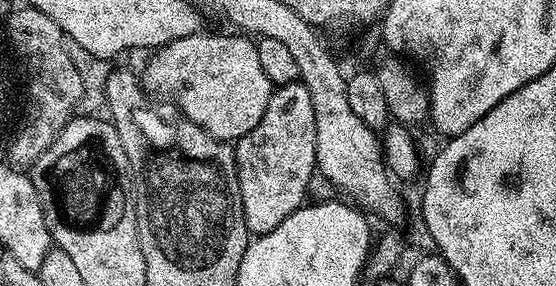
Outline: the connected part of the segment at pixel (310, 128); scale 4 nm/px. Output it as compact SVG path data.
M302 82L282 84L273 91L262 122L235 141L236 173L249 233L261 236L305 203L308 183L317 175L316 115L310 90Z

